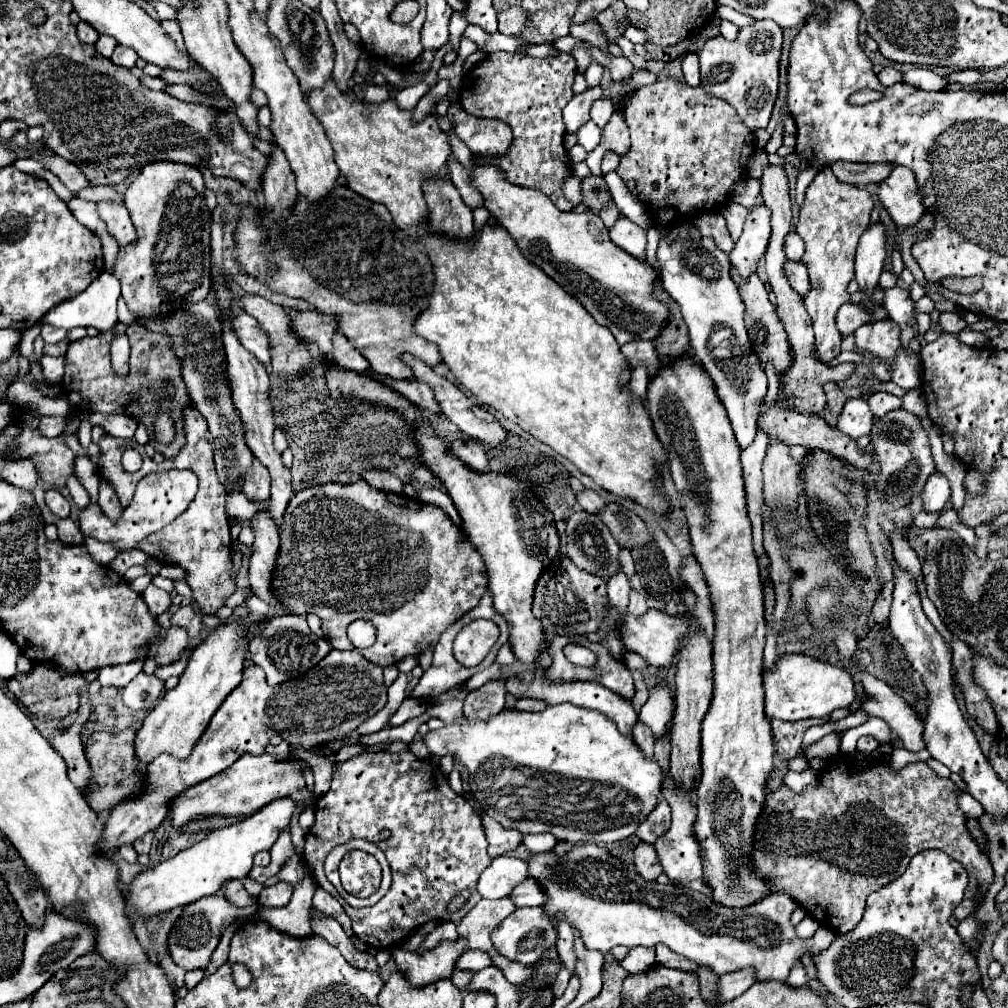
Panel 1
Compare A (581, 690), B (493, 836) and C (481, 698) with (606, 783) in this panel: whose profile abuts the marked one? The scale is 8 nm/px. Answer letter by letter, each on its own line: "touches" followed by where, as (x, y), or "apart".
A: touches (594, 710)
B: touches (502, 824)
C: touches (487, 718)

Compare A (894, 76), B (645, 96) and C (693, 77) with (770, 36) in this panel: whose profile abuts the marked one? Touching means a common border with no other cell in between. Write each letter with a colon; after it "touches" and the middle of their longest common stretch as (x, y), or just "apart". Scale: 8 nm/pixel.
A: apart
B: touches (730, 104)
C: touches (699, 68)

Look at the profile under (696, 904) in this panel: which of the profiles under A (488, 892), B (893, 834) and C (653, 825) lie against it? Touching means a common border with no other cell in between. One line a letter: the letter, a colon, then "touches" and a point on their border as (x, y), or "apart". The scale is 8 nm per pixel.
A: touches (527, 868)
B: touches (789, 895)
C: apart

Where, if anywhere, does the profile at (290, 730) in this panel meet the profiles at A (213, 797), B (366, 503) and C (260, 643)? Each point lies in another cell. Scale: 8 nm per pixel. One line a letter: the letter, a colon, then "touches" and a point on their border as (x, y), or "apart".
A: touches (212, 776)
B: touches (369, 660)
C: touches (291, 678)

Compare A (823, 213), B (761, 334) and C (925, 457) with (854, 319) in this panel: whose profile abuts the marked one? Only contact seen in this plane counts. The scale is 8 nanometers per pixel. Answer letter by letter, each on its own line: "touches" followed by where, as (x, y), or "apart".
A: touches (835, 319)
B: apart
C: apart

